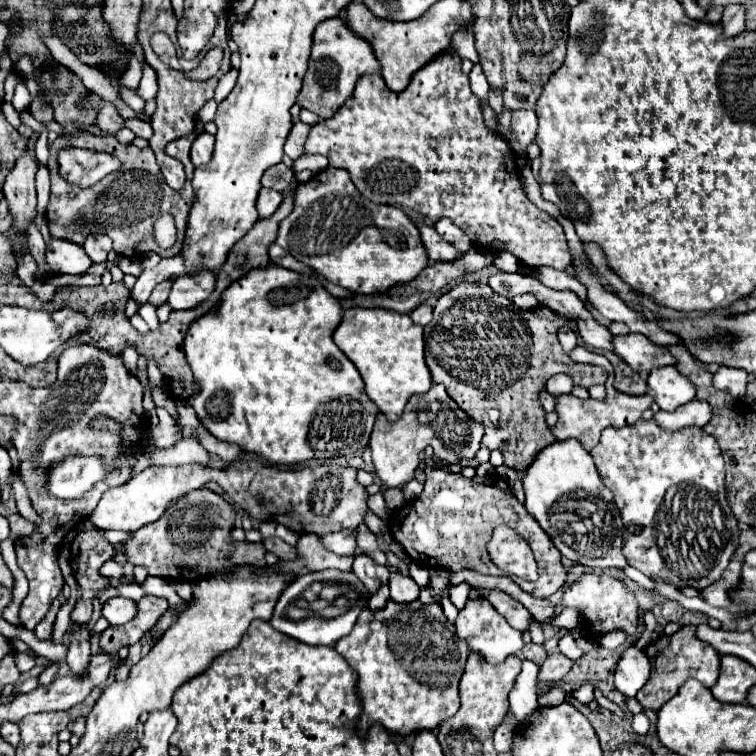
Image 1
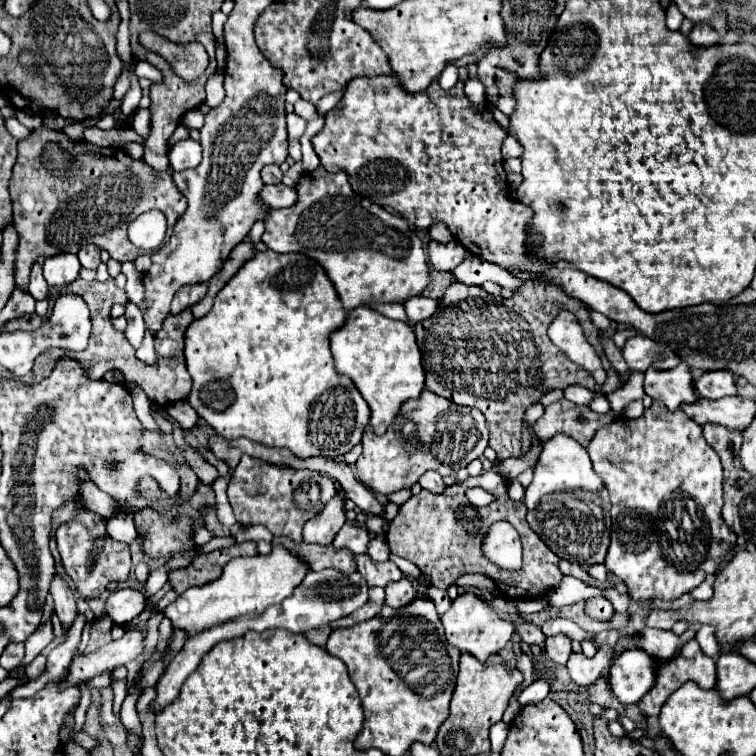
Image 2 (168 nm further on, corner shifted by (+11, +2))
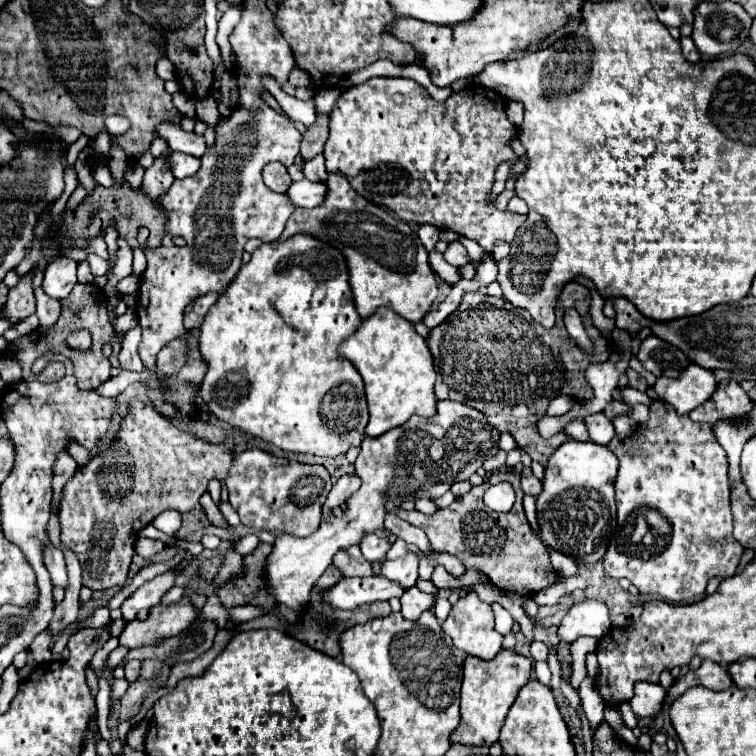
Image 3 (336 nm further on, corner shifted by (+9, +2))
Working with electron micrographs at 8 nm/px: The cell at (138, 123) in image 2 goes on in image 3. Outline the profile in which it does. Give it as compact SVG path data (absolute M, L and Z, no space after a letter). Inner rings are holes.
M164 121L157 126L160 138L165 139L173 151L183 151L195 157L201 157L205 153L205 137L197 133L185 133L180 127L180 122Z

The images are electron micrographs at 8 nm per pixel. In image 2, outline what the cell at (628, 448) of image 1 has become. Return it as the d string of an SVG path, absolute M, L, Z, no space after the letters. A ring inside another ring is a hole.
M653 401L651 409L639 419L623 417L597 429L597 435L587 445L587 453L595 473L605 481L613 503L613 531L605 567L625 581L631 599L675 599L717 573L723 557L735 545L735 533L721 517L723 469L719 455L715 455L693 419L685 417L681 409L669 411L663 403Z

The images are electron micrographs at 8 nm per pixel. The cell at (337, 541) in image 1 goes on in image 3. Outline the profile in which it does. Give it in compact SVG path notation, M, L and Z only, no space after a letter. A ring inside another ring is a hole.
M371 533L371 535L365 535L365 537L363 537L363 541L361 541L359 547L361 547L365 559L373 563L373 561L385 559L385 553L389 551L391 543L389 543L385 537L377 537L375 533Z

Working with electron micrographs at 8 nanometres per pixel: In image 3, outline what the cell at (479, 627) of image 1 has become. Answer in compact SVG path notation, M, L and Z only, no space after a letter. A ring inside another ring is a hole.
M467 593L453 607L443 621L443 633L453 639L453 645L467 655L479 659L493 659L501 651L501 633L493 629L493 611L477 593Z

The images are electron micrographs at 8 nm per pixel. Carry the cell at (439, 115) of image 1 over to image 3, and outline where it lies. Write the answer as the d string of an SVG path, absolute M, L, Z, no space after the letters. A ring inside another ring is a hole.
M371 77L343 91L333 105L329 115L329 139L323 151L327 171L345 175L361 197L391 209L405 223L429 223L437 229L449 229L477 241L485 251L491 251L493 243L499 239L511 243L517 229L527 219L525 215L499 211L495 205L487 203L497 167L503 161L517 163L519 159L511 149L511 141L517 137L519 129L507 119L505 105L507 101L503 97L499 97L497 103L485 89L465 89L463 93L453 93L445 103L437 103L413 79Z

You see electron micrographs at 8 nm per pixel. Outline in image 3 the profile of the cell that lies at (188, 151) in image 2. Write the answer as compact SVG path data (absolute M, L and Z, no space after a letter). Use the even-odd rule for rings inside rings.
M173 151L167 161L169 161L171 173L175 175L175 179L185 179L185 177L195 175L199 171L199 165L201 165L201 161L197 157L191 157L191 155L185 155L185 153L177 153L177 151Z

